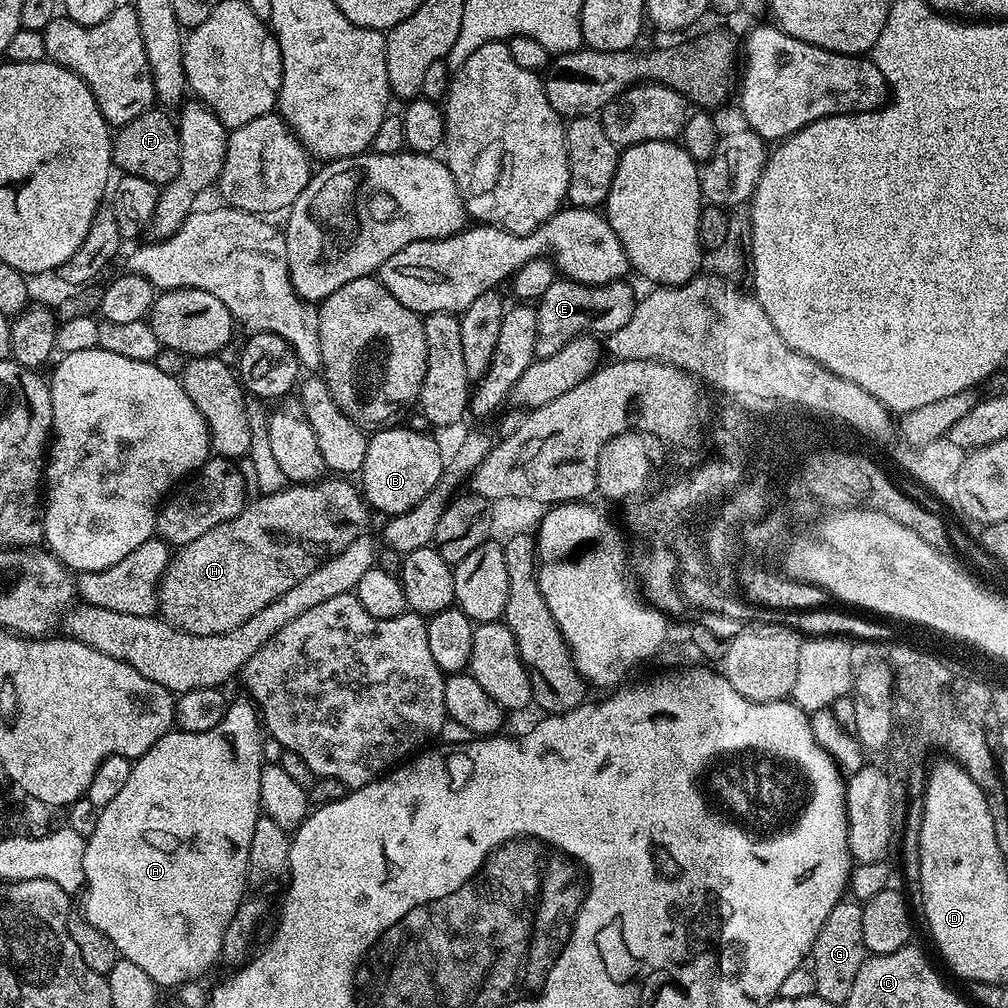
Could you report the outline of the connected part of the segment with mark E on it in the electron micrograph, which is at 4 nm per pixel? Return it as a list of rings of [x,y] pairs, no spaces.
[[[557,278],[542,294],[536,308],[538,318],[538,338],[536,339],[537,357],[556,354],[576,336],[585,334],[607,334],[626,326],[630,314],[634,314],[638,296],[632,293],[627,279],[615,280],[609,284],[579,284],[567,278]]]

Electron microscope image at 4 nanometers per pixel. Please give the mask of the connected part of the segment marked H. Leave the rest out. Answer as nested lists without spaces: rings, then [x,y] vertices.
[[[321,478],[310,484],[293,484],[289,483],[283,489],[276,493],[268,495],[257,495],[257,500],[245,503],[242,511],[234,518],[230,518],[226,522],[222,522],[218,526],[214,526],[210,530],[206,530],[202,534],[202,538],[194,538],[194,542],[183,545],[179,549],[180,552],[171,557],[168,562],[168,569],[164,572],[164,577],[160,579],[160,590],[158,593],[158,612],[163,619],[169,624],[174,625],[178,630],[182,630],[186,634],[194,635],[222,635],[234,627],[240,626],[242,622],[246,622],[248,618],[262,610],[264,606],[274,602],[280,595],[290,590],[292,586],[298,584],[305,578],[306,574],[314,571],[324,560],[330,559],[334,555],[338,555],[340,551],[346,550],[350,546],[350,542],[354,542],[356,536],[363,533],[368,528],[368,510],[370,504],[362,495],[361,489],[355,483],[352,484],[348,478]]]

